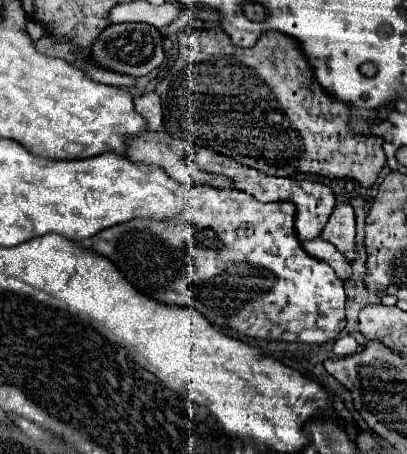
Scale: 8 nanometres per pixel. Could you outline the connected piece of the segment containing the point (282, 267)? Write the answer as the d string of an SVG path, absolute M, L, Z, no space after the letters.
M205 184L189 188L187 210L177 218L165 222L135 218L101 230L91 242L91 250L111 258L143 294L165 304L197 308L217 328L231 328L231 332L241 336L323 344L337 338L347 324L343 280L329 264L307 256L303 250L295 232L295 206L291 202L261 204L245 192Z

